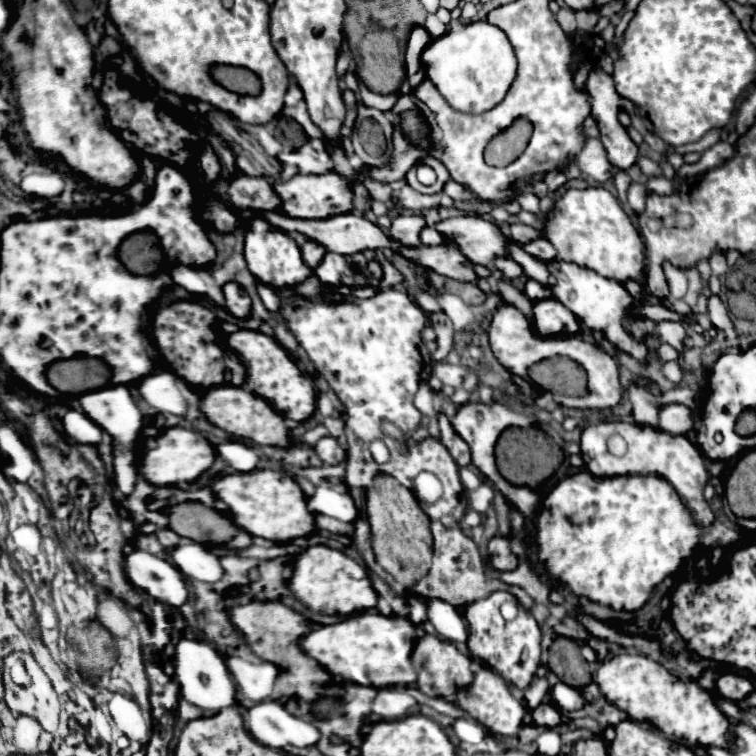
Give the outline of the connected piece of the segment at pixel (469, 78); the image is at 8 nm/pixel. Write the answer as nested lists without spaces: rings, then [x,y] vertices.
[[[475,21],[437,37],[423,51],[421,59],[437,91],[453,109],[463,113],[485,113],[493,109],[505,97],[517,75],[515,51],[507,35],[489,21]]]

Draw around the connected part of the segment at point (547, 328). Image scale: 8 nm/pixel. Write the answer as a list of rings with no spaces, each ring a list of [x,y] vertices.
[[[535,301],[533,303],[533,323],[539,335],[575,335],[579,331],[577,317],[559,301]]]

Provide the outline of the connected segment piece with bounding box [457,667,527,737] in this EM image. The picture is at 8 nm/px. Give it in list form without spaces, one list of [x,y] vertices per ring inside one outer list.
[[[487,667],[479,669],[479,671],[475,673],[473,683],[471,683],[467,689],[461,689],[461,691],[457,693],[457,705],[459,705],[463,711],[467,711],[475,721],[483,723],[491,733],[505,735],[505,737],[517,735],[517,731],[519,731],[521,723],[523,723],[523,717],[525,717],[525,713],[527,713],[527,709],[523,707],[523,703],[519,703],[519,701],[511,695],[507,683],[505,683],[495,671],[491,671],[491,669],[487,669]]]

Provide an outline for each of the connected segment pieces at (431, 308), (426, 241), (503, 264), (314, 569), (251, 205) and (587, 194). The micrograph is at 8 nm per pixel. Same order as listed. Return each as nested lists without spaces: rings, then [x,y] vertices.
[[[420,290],[417,292],[415,301],[427,314],[440,311],[437,299],[434,295],[430,294],[428,290]]]
[[[425,227],[421,231],[421,243],[423,245],[429,245],[429,247],[435,247],[435,245],[443,245],[443,235],[439,231],[435,231],[433,227]]]
[[[495,257],[493,263],[507,279],[515,279],[523,273],[523,269],[519,269],[519,265],[515,265],[515,261],[511,261],[511,257]]]
[[[327,545],[309,547],[295,559],[293,577],[289,579],[289,589],[301,603],[305,603],[315,613],[323,613],[323,615],[333,615],[333,613],[353,615],[377,607],[377,599],[379,599],[367,577],[365,567],[361,567],[345,553],[331,549]]]
[[[235,177],[229,185],[229,197],[239,211],[281,211],[281,199],[265,177]]]
[[[589,187],[583,191],[569,189],[561,199],[557,199],[553,211],[547,215],[543,235],[557,249],[561,261],[593,269],[595,273],[619,283],[641,279],[643,275],[645,247],[641,235],[619,201],[601,187]]]

